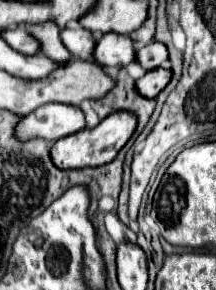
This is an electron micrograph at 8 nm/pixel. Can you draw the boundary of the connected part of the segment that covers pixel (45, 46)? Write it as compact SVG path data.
M47 21L47 25L25 25L25 29L39 41L41 55L45 55L47 59L59 63L61 67L71 63L73 55L61 43L59 27L57 25L51 25L51 21Z

